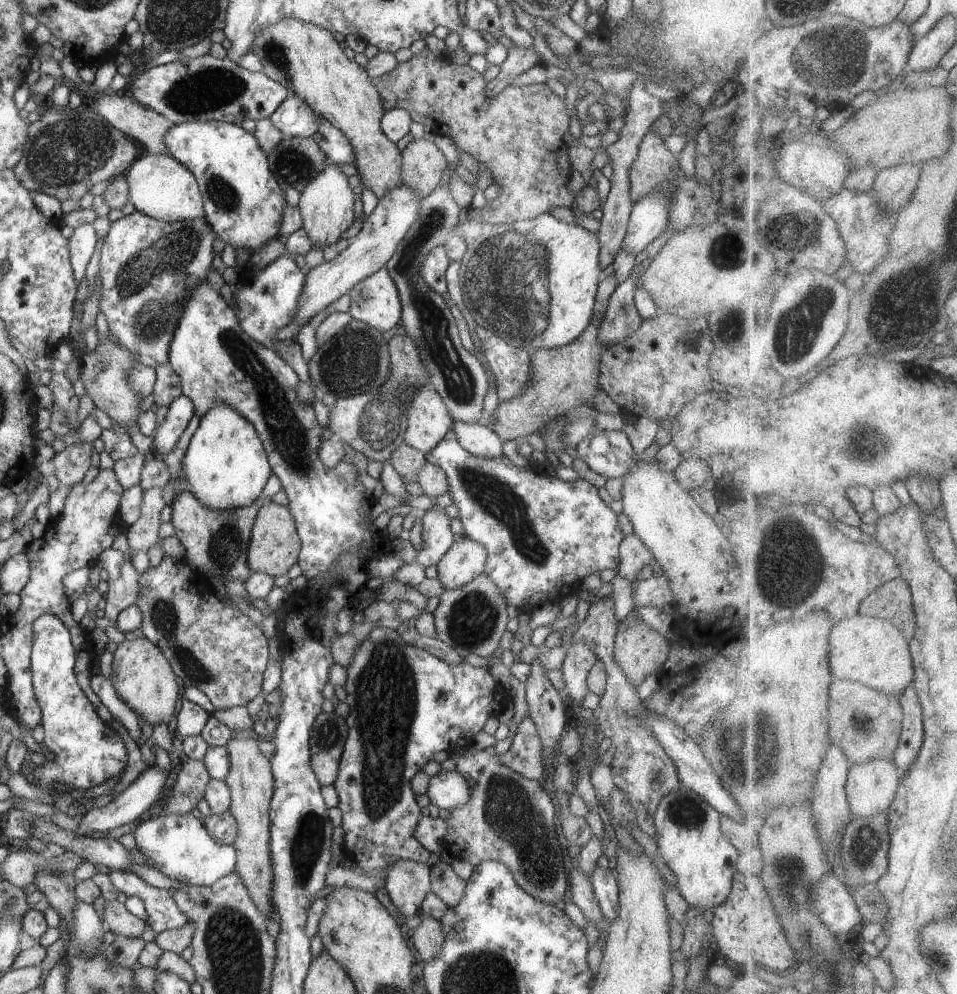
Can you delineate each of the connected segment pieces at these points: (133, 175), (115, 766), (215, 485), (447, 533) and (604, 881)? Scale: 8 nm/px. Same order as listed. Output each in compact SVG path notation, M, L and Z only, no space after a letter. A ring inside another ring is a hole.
M141 154L123 176L127 180L129 200L136 211L169 223L204 217L204 199L194 175L170 155Z
M54 615L39 616L32 625L33 647L30 655L32 682L35 697L41 708L40 724L44 728L43 742L47 748L56 755L56 759L49 761L42 767L34 766L30 780L37 787L55 790L52 782L62 782L78 788L79 793L84 792L118 777L126 765L124 742L111 725L106 724L96 712L94 705L88 700L86 693L78 684L75 673L76 651L71 641L71 634L66 625Z
M222 404L215 405L200 419L199 427L188 444L182 464L185 472L183 490L191 492L202 506L219 511L254 505L261 497L262 489L266 486L270 475L273 474L254 425L251 425L238 411Z
M435 501L433 504L432 508L428 509L422 517L423 548L417 552L417 561L423 567L437 566L455 541L455 534L450 529L451 518Z
M597 865L589 881L603 915L608 921L613 921L619 911L619 886L609 869L610 866L607 869L599 867Z

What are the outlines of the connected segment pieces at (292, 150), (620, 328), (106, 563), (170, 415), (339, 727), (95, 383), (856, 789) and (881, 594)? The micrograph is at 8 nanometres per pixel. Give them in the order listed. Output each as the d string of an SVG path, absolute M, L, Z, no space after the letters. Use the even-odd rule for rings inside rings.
M285 136L267 159L281 188L294 188L300 194L330 162L312 137Z
M631 274L611 294L597 332L604 350L610 345L621 343L642 324L643 320L634 305L634 291L639 287L640 277Z
M111 547L103 550L94 562L108 572L108 592L105 616L115 624L116 617L130 605L134 605L139 597L139 576L129 553L115 551Z
M184 394L168 405L166 415L158 424L153 440L152 451L157 457L162 458L176 446L194 414L193 402Z
M322 710L312 725L309 740L311 767L321 786L334 784L346 739L345 718Z
M108 336L103 343L98 344L95 352L82 353L79 362L80 380L82 380L86 392L90 394L95 408L106 412L112 422L118 423L124 430L125 426L133 422L137 423L136 418L140 414L137 407L142 399L135 395L127 385L129 372L140 363L135 356Z
M888 759L852 766L847 789L856 818L889 811L897 799L902 779L902 770Z
M904 576L874 591L861 604L861 613L894 621L910 641L919 627L913 588Z

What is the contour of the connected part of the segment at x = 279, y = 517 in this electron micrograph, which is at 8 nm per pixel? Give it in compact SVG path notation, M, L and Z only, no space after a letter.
M267 500L257 515L249 536L249 547L247 550L247 565L252 572L264 573L275 579L284 576L298 562L301 549L301 540L297 528L288 507Z

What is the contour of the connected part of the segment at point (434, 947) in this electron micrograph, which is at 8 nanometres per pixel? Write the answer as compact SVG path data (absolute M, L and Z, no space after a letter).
M420 912L419 915L422 922L413 930L413 950L418 952L416 954L420 954L424 963L427 963L440 954L445 938L440 921L436 921L424 912Z

